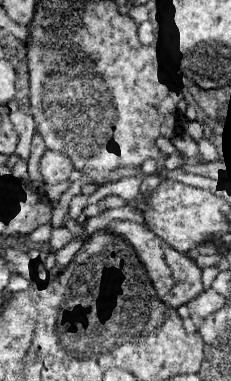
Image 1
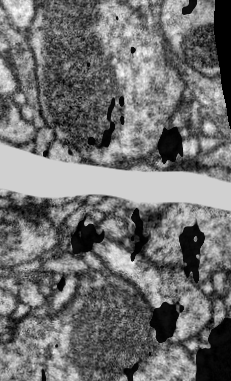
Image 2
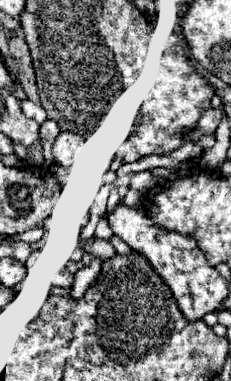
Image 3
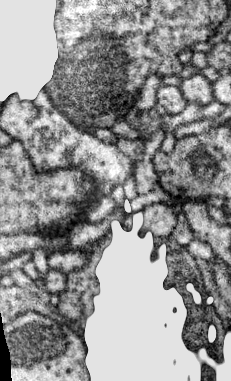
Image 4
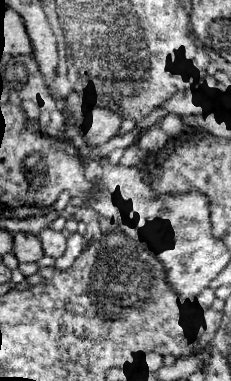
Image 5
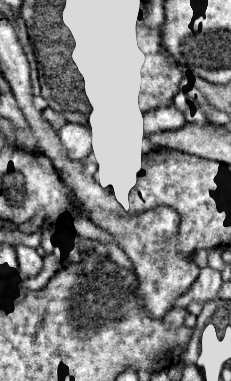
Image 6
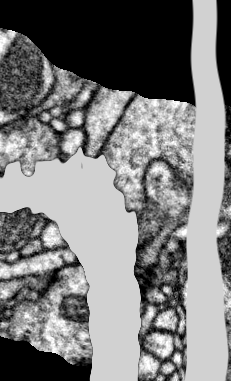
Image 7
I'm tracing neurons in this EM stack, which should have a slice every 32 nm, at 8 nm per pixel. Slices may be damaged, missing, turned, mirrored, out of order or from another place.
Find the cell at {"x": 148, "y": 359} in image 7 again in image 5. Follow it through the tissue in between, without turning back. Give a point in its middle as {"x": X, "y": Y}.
{"x": 0, "y": 242}

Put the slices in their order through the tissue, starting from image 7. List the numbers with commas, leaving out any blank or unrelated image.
7, 6, 5, 4, 3, 2, 1

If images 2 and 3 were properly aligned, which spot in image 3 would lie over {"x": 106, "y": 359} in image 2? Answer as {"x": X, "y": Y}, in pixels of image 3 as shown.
{"x": 130, "y": 340}

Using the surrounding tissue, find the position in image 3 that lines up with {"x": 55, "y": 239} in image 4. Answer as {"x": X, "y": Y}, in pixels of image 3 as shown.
{"x": 200, "y": 161}

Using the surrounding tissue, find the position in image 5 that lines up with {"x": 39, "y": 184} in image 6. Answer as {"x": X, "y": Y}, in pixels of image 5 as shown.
{"x": 63, "y": 169}

